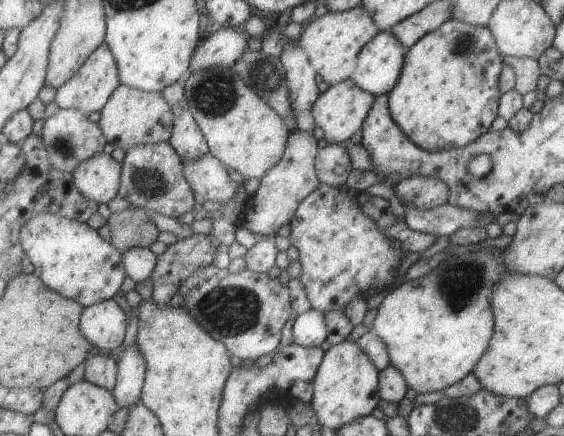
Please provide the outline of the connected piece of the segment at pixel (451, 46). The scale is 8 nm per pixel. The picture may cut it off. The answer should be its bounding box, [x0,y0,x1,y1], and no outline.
[387,19,502,151]

